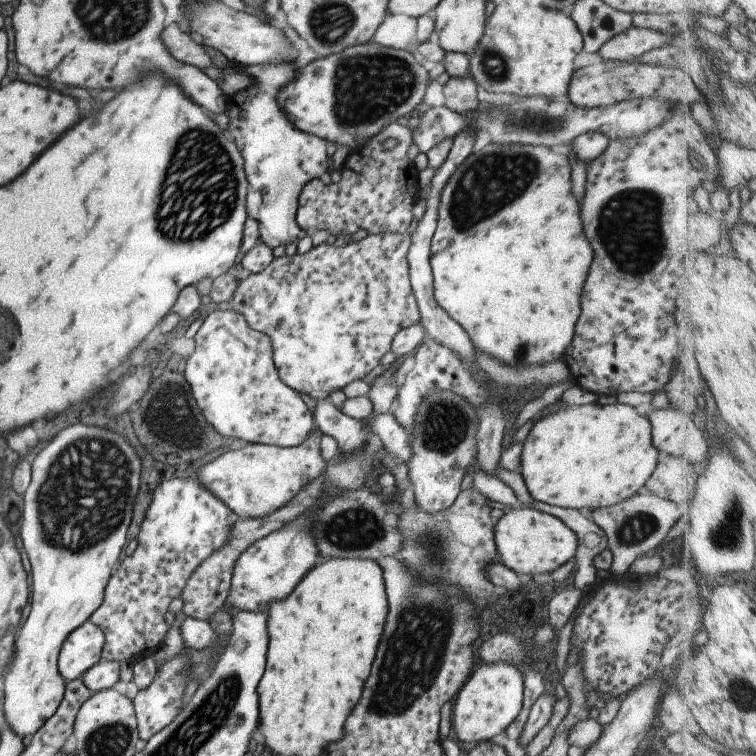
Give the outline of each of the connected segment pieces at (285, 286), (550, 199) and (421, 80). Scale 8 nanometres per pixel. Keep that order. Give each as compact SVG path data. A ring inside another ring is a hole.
M406 231L404 234L382 233L368 235L359 242L352 242L342 247L336 247L328 243L321 243L316 247L312 247L310 252L293 256L283 255L274 258L266 268L257 273L250 273L248 278L240 281L238 288L234 291L231 300L227 304L231 304L232 309L240 312L246 322L257 331L260 331L272 342L274 348L274 364L276 365L278 374L281 376L282 382L296 390L296 392L307 394L314 400L330 400L330 395L338 390L343 390L348 384L356 380L364 380L376 366L380 366L380 360L386 352L390 351L394 336L400 330L412 328L420 322L420 310L418 310L418 302L416 296L412 292L412 284L410 282L410 264L408 264L408 251L411 245L411 234Z
M490 144L484 146L477 152L471 152L470 156L456 168L444 184L442 196L440 196L440 206L438 206L438 226L434 230L434 236L430 242L430 264L434 276L434 298L442 306L444 312L452 320L456 320L462 326L464 332L470 337L471 343L486 356L496 358L496 362L504 362L503 366L512 367L516 363L526 366L534 364L548 364L562 358L574 336L574 326L576 320L580 318L580 292L582 284L586 280L586 272L592 260L592 252L582 238L582 228L580 228L580 214L583 202L579 201L572 191L571 180L572 168L570 158L565 149L556 150L548 146L532 146L532 144Z
M372 40L366 42L366 44L356 44L338 54L330 54L330 56L320 57L300 69L300 72L296 75L294 80L290 80L284 88L280 88L278 92L278 106L282 106L282 112L286 114L286 118L294 124L294 128L316 136L320 138L327 139L328 143L333 143L337 145L349 146L350 149L356 148L356 146L361 146L368 143L384 126L389 126L390 123L398 123L400 118L404 116L408 117L410 113L422 102L426 94L428 87L432 85L431 79L429 78L429 72L426 68L417 62L420 56L412 51L407 51L406 49L394 49L386 48L380 46L380 44L373 43Z

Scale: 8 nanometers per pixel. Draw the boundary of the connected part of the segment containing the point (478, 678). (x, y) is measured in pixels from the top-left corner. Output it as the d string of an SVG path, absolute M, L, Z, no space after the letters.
M512 662L476 666L453 700L452 732L460 742L484 742L504 732L522 710L524 676Z

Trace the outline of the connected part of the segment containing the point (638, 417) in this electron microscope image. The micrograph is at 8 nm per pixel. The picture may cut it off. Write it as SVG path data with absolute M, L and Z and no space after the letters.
M615 399L584 405L566 405L533 425L523 442L521 475L534 501L556 508L590 512L612 506L634 496L652 476L659 458L652 442L651 424L647 415Z

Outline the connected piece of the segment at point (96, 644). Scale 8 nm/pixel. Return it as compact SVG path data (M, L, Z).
M92 620L78 626L68 635L59 654L58 670L62 678L70 682L98 664L105 644L104 632Z

